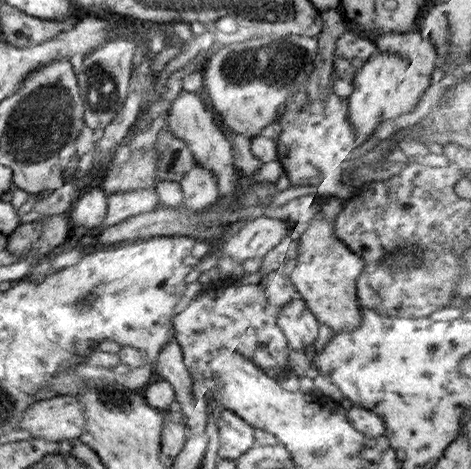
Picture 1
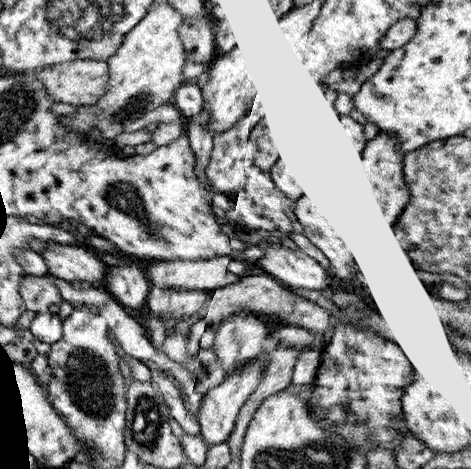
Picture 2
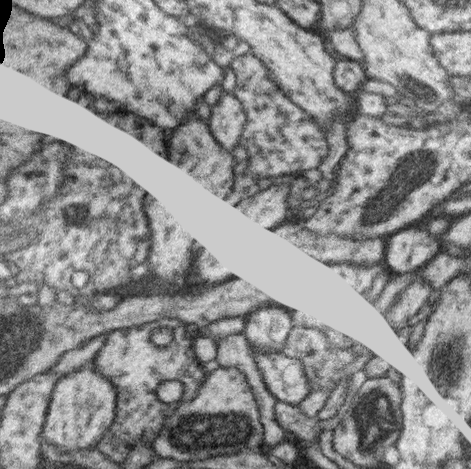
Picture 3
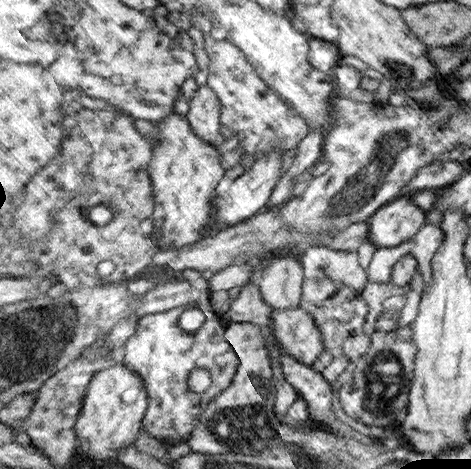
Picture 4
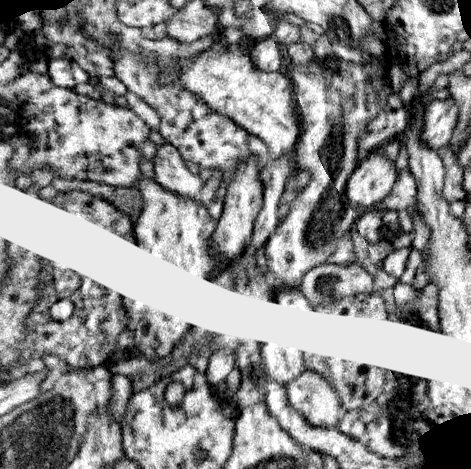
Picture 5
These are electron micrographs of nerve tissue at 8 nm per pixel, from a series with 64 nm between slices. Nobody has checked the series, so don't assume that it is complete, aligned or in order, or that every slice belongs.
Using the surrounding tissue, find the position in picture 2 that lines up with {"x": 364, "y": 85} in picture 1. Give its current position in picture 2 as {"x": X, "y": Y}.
{"x": 418, "y": 417}

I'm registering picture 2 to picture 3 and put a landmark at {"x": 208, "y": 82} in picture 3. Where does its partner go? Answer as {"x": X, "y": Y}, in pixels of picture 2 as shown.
{"x": 364, "y": 110}

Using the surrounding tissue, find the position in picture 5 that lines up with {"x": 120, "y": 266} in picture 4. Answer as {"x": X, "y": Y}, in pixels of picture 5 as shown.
{"x": 95, "y": 352}

